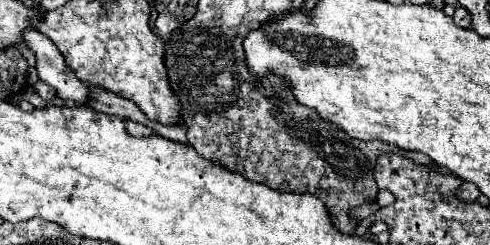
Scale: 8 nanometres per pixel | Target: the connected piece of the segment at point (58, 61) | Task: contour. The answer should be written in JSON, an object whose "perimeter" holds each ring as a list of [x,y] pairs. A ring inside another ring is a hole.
{"perimeter":[[[33,28],[33,32],[25,34],[25,42],[37,56],[39,80],[53,86],[59,98],[73,100],[81,106],[91,100],[91,88],[75,76],[75,72],[65,64],[63,54],[51,44],[47,36]]]}

